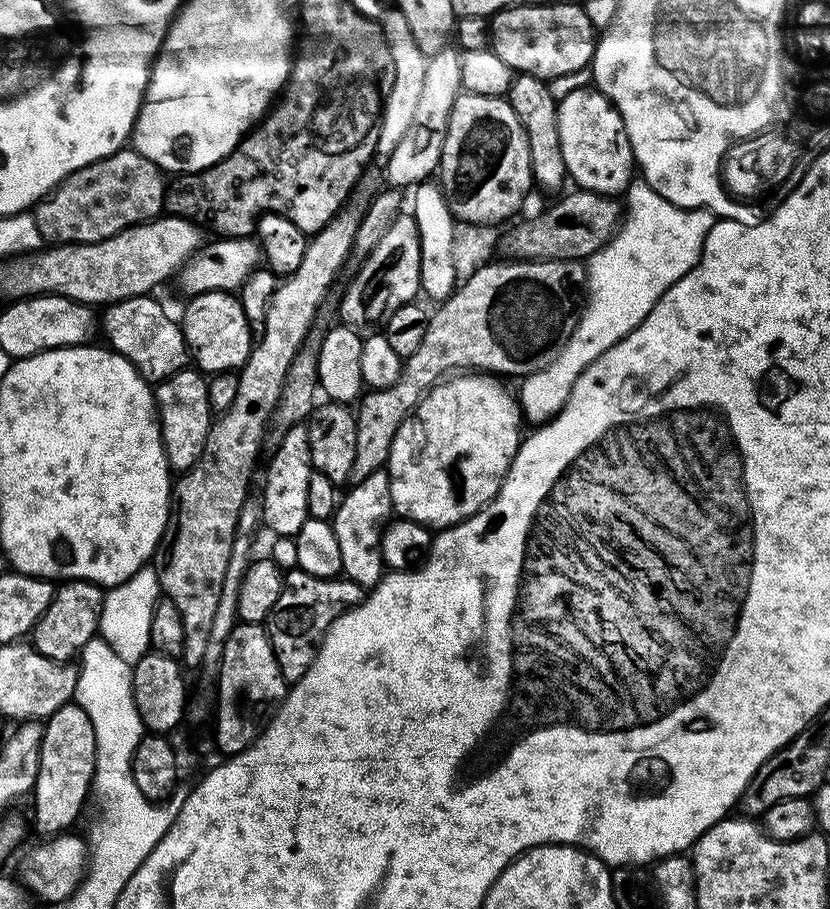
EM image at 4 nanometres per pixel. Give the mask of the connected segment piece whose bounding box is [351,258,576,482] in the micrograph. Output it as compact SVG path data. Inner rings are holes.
M497 259L487 262L469 275L464 285L453 291L447 300L439 305L435 313L429 315L426 326L426 338L403 361L400 377L386 389L369 391L359 401L360 412L355 413L358 430L358 446L352 467L351 479L359 482L370 478L370 474L381 471L387 465L390 446L396 432L413 415L421 399L441 379L443 372L453 370L483 370L488 374L499 374L501 377L517 376L523 378L530 372L545 368L556 359L557 349L570 331L572 316L572 299L575 298L576 276L572 273L573 265L566 260L510 260Z

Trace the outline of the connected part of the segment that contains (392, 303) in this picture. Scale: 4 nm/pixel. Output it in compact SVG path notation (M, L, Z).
M400 214L376 245L363 264L355 269L352 281L340 300L340 316L345 325L376 324L387 321L403 304L413 303L420 286L420 238L416 222L408 214Z

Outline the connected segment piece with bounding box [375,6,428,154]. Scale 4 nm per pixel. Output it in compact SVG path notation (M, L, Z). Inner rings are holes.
M394 6L389 8L390 10L385 9L383 11L380 18L381 32L384 35L387 48L390 50L393 69L393 79L382 106L380 127L377 129L375 139L377 151L382 154L389 154L396 148L410 123L412 123L412 117L417 110L419 97L421 97L428 64L428 57L418 49L413 40L413 35L410 34L409 23L405 15Z

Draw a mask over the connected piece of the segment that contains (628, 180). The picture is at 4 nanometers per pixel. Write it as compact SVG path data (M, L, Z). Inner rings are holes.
M576 88L559 97L556 109L562 158L566 158L571 183L576 183L573 185L586 192L601 192L603 196L615 197L633 183L632 147L616 107L601 92L589 88Z

